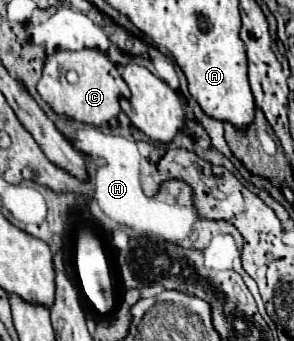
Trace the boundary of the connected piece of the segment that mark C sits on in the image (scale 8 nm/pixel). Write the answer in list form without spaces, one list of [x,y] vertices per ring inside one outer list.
[[[85,48],[79,52],[57,50],[45,62],[43,78],[37,84],[37,92],[55,114],[91,126],[103,126],[115,120],[121,114],[119,102],[123,98],[131,98],[129,88],[119,74],[119,68],[101,50],[95,48]]]

